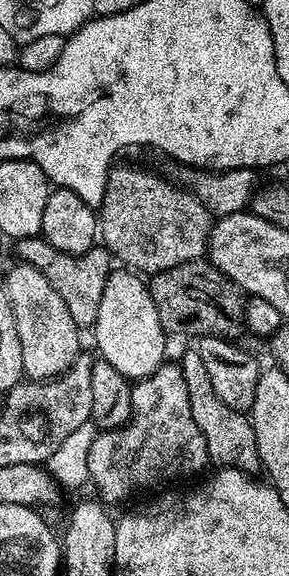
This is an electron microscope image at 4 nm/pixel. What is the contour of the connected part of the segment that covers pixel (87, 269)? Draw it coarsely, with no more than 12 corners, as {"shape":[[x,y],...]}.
{"shape":[[42,236],[17,242],[79,330],[100,315],[112,272],[109,249],[56,251]]}

